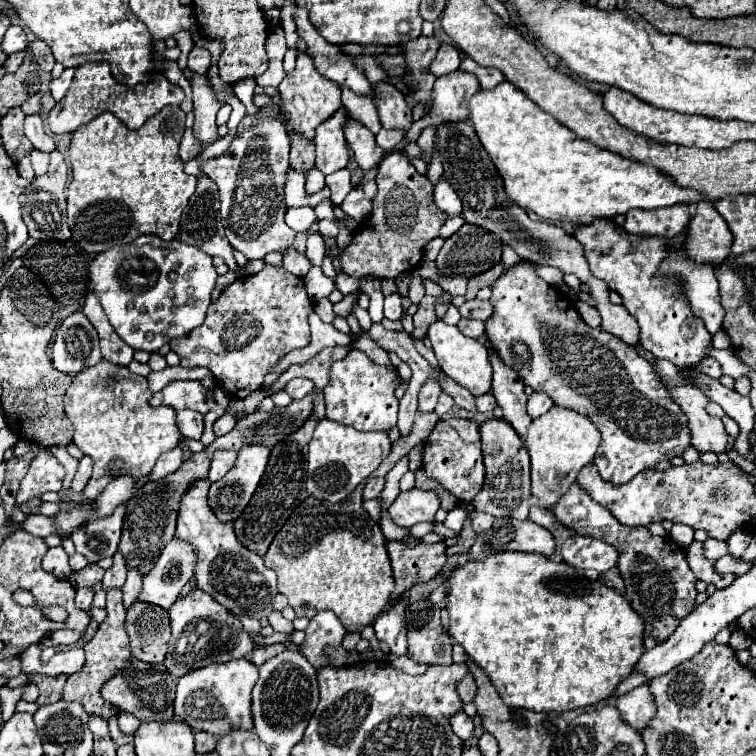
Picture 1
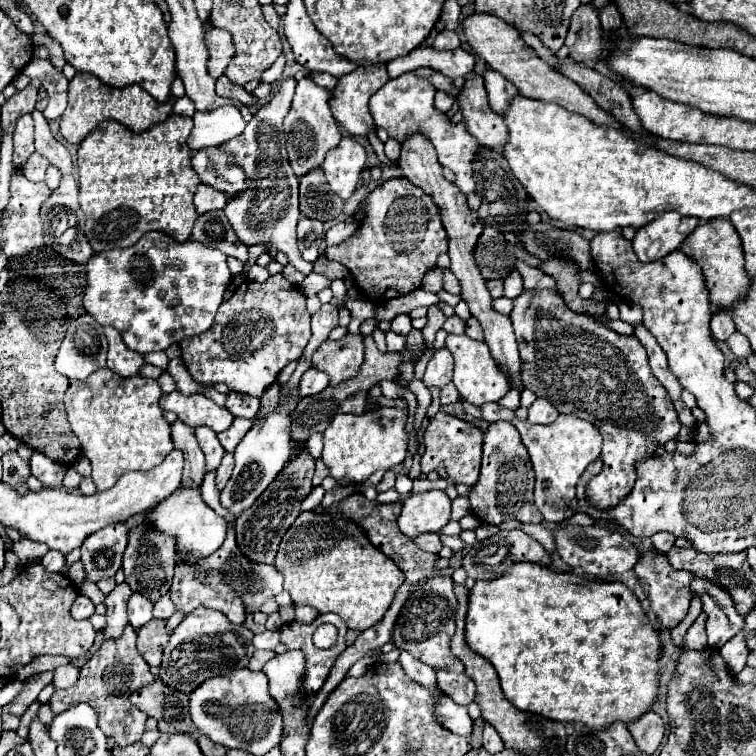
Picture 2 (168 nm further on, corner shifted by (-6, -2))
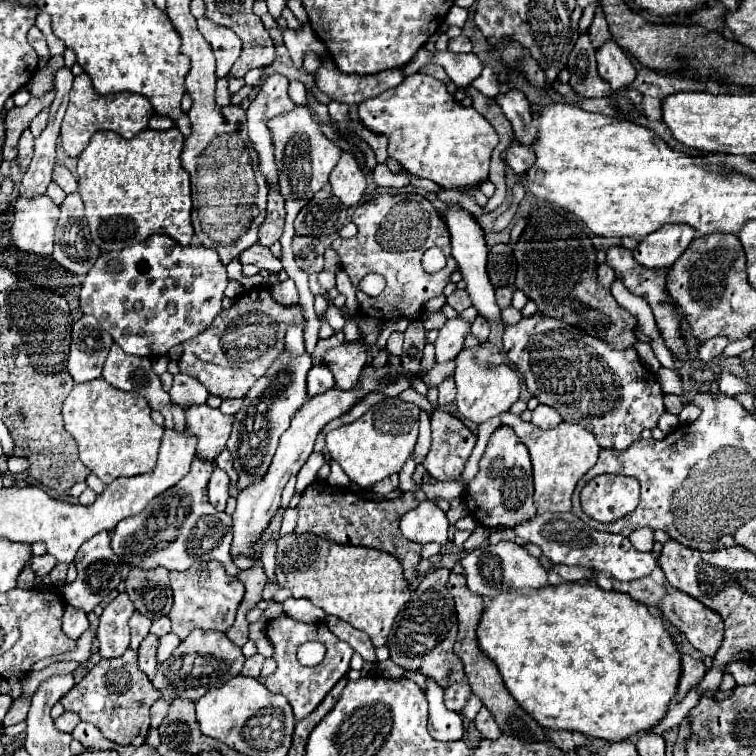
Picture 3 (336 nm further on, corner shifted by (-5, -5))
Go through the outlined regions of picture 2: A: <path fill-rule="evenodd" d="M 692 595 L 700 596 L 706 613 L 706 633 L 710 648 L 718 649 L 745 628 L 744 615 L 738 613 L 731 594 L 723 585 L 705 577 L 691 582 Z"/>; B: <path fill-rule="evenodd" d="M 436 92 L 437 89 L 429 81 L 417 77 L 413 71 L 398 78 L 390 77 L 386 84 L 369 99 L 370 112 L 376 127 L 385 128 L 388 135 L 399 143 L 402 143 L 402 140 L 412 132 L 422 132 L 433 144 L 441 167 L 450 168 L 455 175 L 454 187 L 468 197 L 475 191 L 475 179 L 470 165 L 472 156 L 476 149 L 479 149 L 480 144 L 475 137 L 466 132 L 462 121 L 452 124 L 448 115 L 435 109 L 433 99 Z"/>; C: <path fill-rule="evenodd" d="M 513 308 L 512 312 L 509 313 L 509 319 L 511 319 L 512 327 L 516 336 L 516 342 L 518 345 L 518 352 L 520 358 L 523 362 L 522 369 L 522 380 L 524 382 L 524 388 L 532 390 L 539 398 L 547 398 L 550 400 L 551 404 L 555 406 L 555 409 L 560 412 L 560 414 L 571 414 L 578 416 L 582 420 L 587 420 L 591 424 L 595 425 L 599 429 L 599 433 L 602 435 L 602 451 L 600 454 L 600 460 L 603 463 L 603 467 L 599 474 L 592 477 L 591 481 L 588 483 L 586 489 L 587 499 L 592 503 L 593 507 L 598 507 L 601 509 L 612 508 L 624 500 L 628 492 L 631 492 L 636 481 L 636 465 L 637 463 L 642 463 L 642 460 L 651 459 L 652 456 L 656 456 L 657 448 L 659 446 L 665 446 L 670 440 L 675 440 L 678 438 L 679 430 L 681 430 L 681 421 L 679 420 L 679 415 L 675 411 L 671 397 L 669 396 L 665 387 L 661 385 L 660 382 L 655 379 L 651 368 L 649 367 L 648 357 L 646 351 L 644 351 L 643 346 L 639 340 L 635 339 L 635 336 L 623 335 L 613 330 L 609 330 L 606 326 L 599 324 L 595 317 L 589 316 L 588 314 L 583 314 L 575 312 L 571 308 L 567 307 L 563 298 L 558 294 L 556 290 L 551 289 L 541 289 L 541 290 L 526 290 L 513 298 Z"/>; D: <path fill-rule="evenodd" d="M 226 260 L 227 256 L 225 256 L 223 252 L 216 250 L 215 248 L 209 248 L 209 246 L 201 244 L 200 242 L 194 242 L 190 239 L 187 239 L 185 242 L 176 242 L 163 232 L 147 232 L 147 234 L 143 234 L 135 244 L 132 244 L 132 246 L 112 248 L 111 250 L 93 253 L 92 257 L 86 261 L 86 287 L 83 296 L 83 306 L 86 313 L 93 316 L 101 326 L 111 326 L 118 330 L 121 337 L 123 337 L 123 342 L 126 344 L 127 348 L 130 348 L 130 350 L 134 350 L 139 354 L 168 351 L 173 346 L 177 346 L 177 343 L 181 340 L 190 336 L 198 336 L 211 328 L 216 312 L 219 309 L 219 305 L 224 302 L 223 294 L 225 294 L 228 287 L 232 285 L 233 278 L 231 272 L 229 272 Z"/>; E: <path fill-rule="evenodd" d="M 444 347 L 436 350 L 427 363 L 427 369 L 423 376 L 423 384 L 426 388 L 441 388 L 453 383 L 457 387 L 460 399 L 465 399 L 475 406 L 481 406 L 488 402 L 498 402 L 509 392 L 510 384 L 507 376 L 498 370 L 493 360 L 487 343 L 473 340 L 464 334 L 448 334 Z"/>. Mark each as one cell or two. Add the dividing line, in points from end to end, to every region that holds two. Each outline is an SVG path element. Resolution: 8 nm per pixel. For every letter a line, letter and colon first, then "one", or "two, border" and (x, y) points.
A: one
B: one
C: one
D: one
E: two, border (443, 347), (451, 355), (453, 363), (452, 382)

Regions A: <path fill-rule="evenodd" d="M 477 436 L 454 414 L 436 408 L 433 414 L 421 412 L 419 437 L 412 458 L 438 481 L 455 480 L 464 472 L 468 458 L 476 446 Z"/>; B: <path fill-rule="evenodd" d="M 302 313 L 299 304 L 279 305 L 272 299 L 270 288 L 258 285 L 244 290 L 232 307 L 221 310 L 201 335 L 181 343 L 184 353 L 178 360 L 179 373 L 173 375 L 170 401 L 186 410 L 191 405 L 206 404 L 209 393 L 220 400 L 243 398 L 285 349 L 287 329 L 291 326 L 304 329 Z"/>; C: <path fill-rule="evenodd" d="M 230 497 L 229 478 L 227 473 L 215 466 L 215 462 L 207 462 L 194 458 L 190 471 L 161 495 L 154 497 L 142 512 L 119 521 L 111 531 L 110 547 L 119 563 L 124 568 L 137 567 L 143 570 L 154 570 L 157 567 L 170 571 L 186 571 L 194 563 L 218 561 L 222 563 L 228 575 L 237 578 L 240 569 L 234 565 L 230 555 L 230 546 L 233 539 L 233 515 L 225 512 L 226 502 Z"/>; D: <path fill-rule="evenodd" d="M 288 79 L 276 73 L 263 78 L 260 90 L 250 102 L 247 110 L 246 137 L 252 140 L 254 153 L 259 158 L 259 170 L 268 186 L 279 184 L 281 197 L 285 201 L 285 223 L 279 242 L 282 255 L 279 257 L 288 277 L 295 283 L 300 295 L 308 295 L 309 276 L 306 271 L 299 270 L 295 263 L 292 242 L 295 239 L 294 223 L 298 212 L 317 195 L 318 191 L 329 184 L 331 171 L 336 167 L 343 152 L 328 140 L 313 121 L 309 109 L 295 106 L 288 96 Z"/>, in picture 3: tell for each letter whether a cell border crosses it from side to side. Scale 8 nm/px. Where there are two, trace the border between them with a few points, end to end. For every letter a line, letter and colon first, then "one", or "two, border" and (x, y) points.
A: two, border (430, 415), (431, 443), (422, 463)
B: two, border (179, 372), (181, 371), (195, 377), (209, 392)
C: two, border (215, 466), (207, 481), (206, 494), (209, 501), (217, 509), (224, 510)
D: two, border (295, 107), (287, 112), (273, 116), (266, 122), (278, 183)

